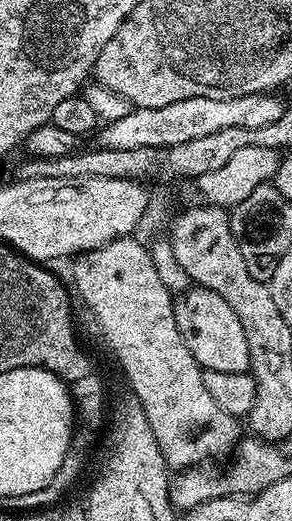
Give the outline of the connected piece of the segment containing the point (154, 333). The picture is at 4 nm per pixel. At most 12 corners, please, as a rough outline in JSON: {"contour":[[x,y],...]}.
{"contour":[[149,245],[73,259],[74,286],[167,467],[233,455]]}

